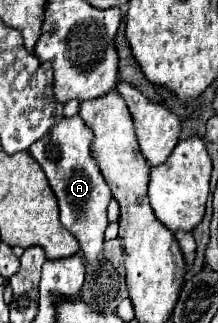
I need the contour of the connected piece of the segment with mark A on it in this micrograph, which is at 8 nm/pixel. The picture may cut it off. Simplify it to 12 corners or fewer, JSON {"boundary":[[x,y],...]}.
{"boundary":[[80,116],[32,144],[84,258],[104,258],[112,200]]}

